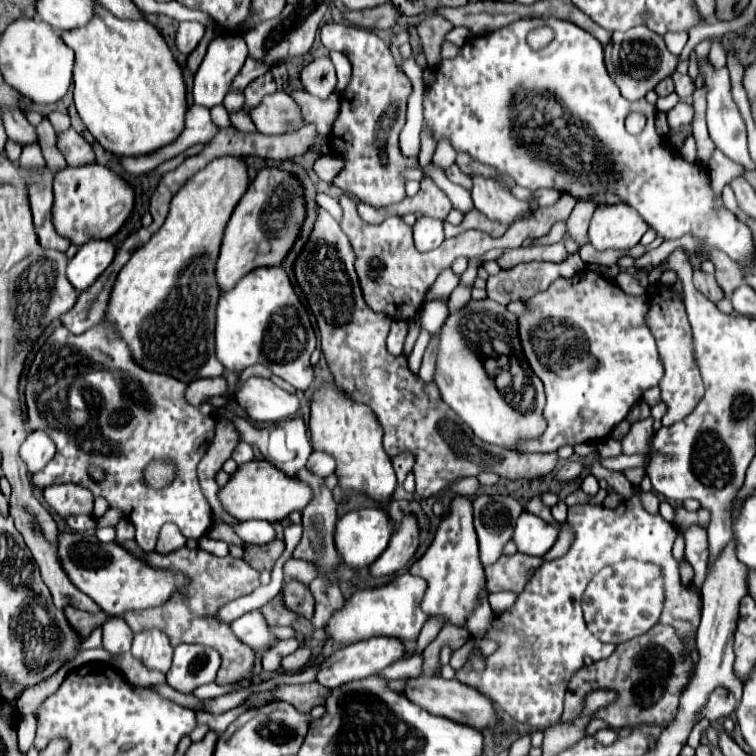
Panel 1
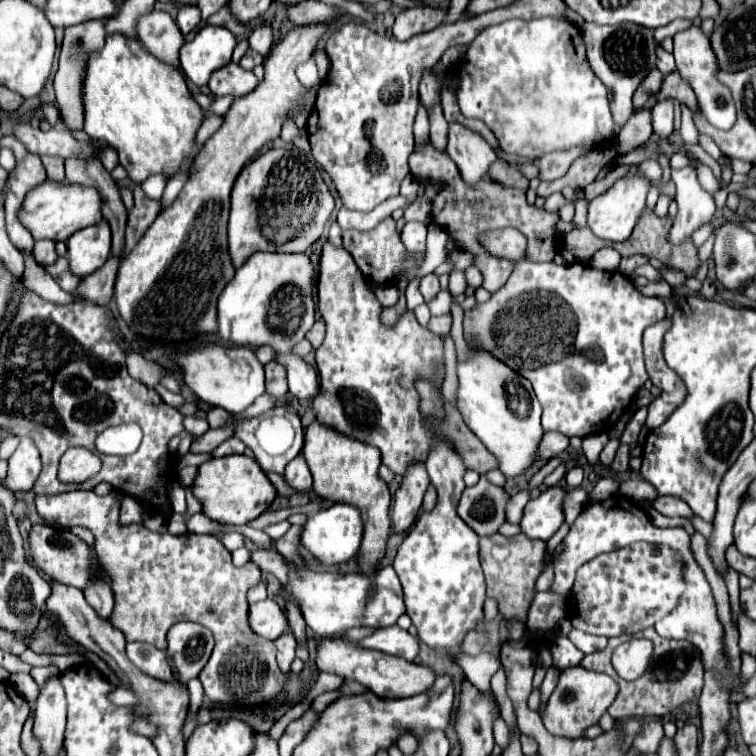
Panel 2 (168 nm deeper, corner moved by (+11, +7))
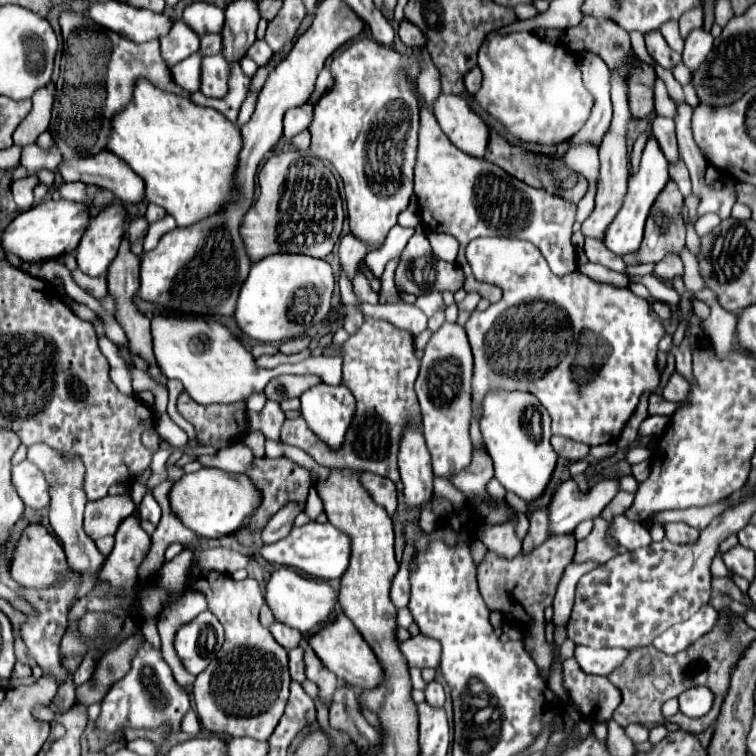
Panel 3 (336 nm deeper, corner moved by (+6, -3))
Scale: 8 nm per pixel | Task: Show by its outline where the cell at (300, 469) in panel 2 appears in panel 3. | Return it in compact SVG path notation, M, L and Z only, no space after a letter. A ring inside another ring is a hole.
M289 502L285 508L281 508L261 532L263 544L273 544L273 542L285 538L289 534L289 530L293 528L293 520L299 512L301 512L301 508L295 502Z

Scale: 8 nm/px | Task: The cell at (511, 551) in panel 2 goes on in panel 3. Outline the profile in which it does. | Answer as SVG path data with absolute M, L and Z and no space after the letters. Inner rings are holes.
M555 534L549 536L541 546L537 546L531 554L519 554L513 560L499 558L493 552L487 552L483 562L477 568L477 582L479 582L479 594L483 596L489 610L501 612L507 620L529 626L531 636L525 640L527 650L535 658L541 676L547 680L549 668L555 656L555 644L547 644L545 640L545 618L543 610L551 606L557 584L563 576L563 570L567 564L571 564L575 554L575 534Z

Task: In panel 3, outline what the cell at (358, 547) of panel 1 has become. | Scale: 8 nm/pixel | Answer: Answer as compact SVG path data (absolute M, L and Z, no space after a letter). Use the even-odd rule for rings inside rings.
M309 522L299 528L293 526L293 530L283 540L261 548L261 556L267 562L271 562L271 564L275 562L277 566L289 566L289 568L301 570L301 572L305 572L313 578L325 580L325 582L341 578L341 574L349 566L349 554L351 554L349 538L345 534L341 534L333 524L319 524L319 522Z

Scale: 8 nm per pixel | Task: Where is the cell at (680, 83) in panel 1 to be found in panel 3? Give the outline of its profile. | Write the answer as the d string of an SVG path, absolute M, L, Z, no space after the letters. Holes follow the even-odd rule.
M653 30L653 34L645 34L645 42L647 42L647 52L651 54L651 58L655 62L659 62L663 68L673 68L681 60L681 54L673 52L667 46L667 42L659 30Z

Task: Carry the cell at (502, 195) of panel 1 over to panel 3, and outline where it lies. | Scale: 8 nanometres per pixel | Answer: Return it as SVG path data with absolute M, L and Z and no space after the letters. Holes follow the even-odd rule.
M439 94L433 104L433 112L441 130L459 150L475 158L485 156L489 130L463 96Z

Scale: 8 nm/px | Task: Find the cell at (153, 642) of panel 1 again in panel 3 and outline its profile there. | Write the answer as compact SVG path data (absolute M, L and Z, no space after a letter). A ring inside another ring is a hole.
M145 642L135 652L129 672L121 678L121 682L115 682L103 696L101 714L95 720L95 726L99 730L105 730L107 734L125 734L127 728L155 730L161 726L167 726L171 732L177 732L189 708L191 708L191 700L187 702L185 688L181 688L175 682L171 668L163 660L161 652L153 648L149 642Z

